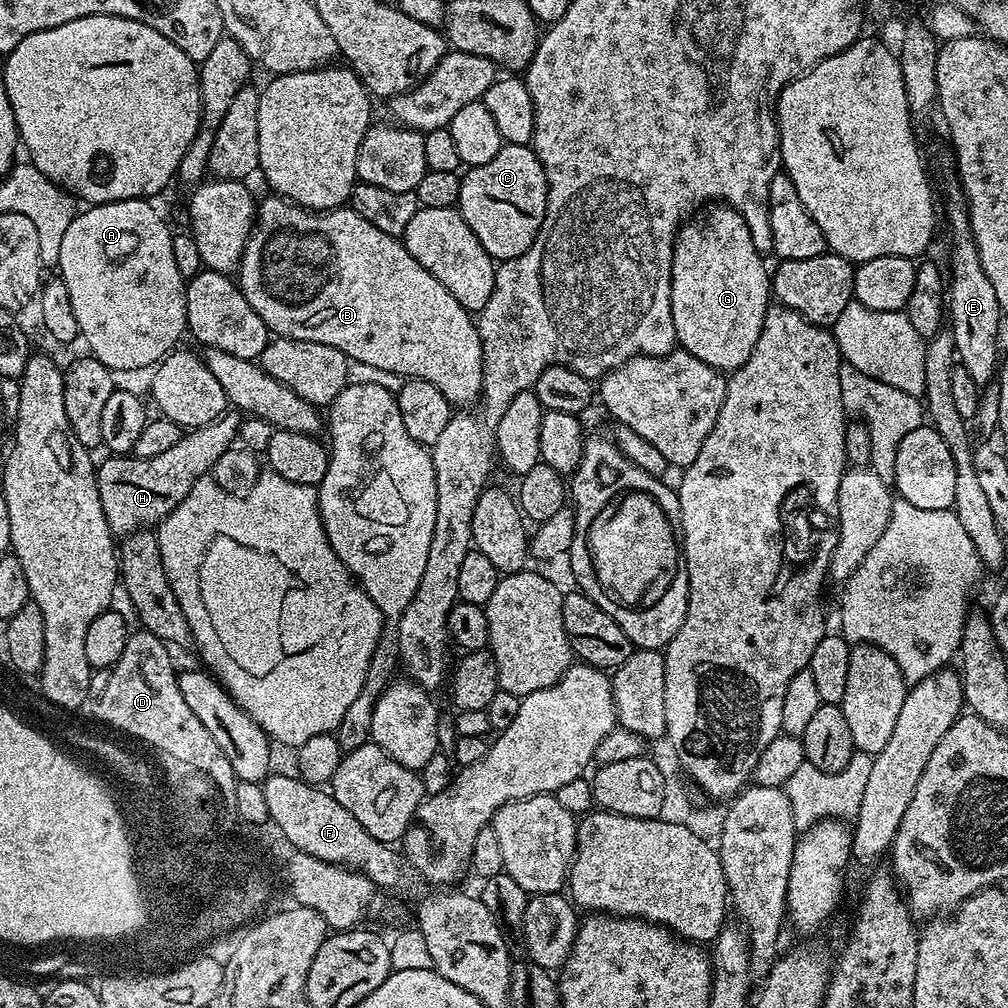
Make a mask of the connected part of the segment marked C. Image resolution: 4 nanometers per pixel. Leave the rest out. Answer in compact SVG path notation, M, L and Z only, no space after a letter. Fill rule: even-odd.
M504 144L482 166L468 168L460 176L460 203L462 218L478 234L478 242L492 259L503 262L518 258L530 250L546 218L548 179L536 152L527 144Z

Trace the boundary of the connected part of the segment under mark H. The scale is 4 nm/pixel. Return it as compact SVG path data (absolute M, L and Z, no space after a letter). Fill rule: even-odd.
M225 410L219 418L211 420L206 426L185 431L175 446L170 450L165 450L163 454L157 454L155 458L137 460L124 454L112 454L107 457L109 460L99 461L96 470L98 498L102 502L102 510L113 537L122 538L130 531L148 530L159 525L160 521L168 516L176 508L178 502L190 492L194 482L207 477L224 452L233 447L241 423L242 416L239 411Z

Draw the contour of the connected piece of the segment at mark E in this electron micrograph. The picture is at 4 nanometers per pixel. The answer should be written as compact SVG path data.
M957 194L948 204L948 228L952 231L952 240L956 245L952 248L952 276L950 272L950 279L946 284L946 320L954 334L959 363L970 374L970 378L974 378L977 386L984 386L996 372L996 335L1000 332L1002 313L998 306L998 297L994 295L994 286L990 286L990 278L986 278L986 270L982 270L982 262L978 258L978 246L972 239L972 223L963 195Z

